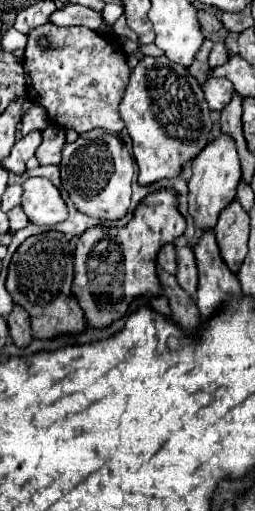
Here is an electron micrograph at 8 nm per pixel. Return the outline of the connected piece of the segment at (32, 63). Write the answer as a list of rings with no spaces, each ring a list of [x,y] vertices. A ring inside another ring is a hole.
[[[47,23],[31,31],[29,43],[23,55],[23,69],[27,75],[29,101],[45,107],[49,119],[57,123],[59,127],[75,129],[79,133],[85,133],[91,129],[105,129],[111,133],[119,133],[123,129],[119,103],[129,83],[129,67],[127,67],[127,57],[115,37],[103,37],[87,27],[57,27],[53,23]],[[41,39],[47,41],[49,49],[43,49]]]

